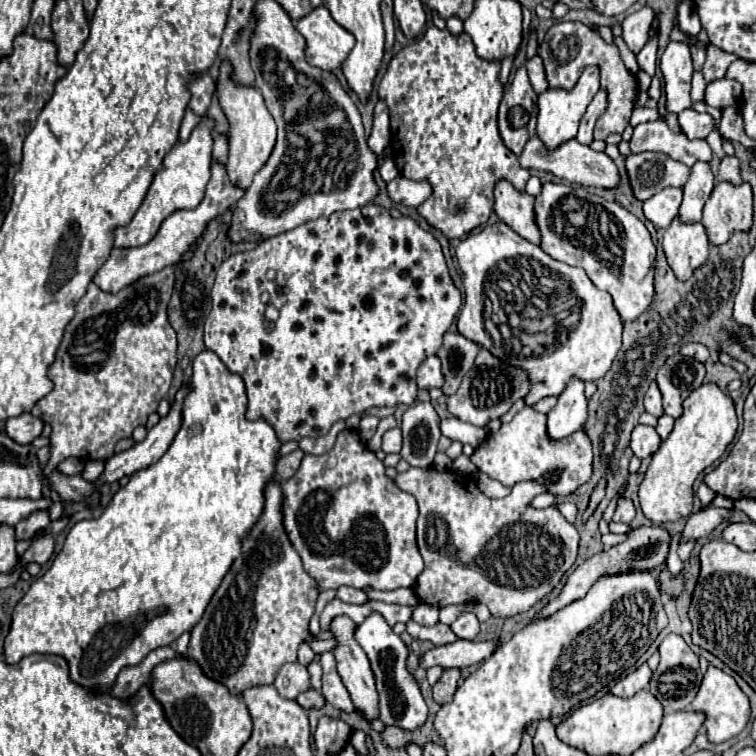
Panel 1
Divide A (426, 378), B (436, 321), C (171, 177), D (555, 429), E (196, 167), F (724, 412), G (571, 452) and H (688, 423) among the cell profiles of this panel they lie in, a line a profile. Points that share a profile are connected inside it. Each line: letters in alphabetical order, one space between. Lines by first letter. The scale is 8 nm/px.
A
B
C E
D
F H
G

